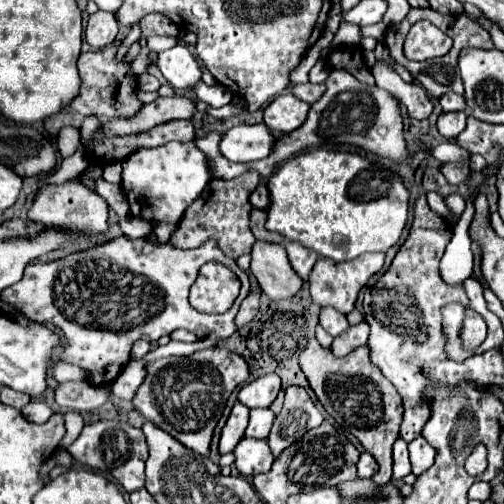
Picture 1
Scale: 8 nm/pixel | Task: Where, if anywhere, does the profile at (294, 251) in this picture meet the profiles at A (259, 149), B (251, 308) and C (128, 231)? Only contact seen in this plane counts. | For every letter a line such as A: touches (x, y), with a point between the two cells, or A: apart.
A: apart
B: apart
C: apart

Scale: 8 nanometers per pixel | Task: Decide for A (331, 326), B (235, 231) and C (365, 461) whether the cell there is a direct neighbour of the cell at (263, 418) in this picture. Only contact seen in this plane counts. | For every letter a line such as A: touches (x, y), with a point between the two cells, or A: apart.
A: apart
B: apart
C: apart

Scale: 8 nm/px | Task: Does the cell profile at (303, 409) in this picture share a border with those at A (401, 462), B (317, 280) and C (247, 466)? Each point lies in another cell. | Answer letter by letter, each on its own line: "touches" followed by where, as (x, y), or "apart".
A: apart
B: apart
C: touches (270, 450)

